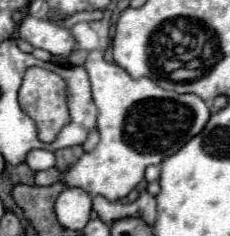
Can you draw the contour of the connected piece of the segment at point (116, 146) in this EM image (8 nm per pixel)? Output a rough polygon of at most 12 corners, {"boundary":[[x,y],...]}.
{"boundary":[[101,50],[83,68],[101,140],[65,172],[37,172],[125,198],[209,122],[207,104],[131,78]]}

